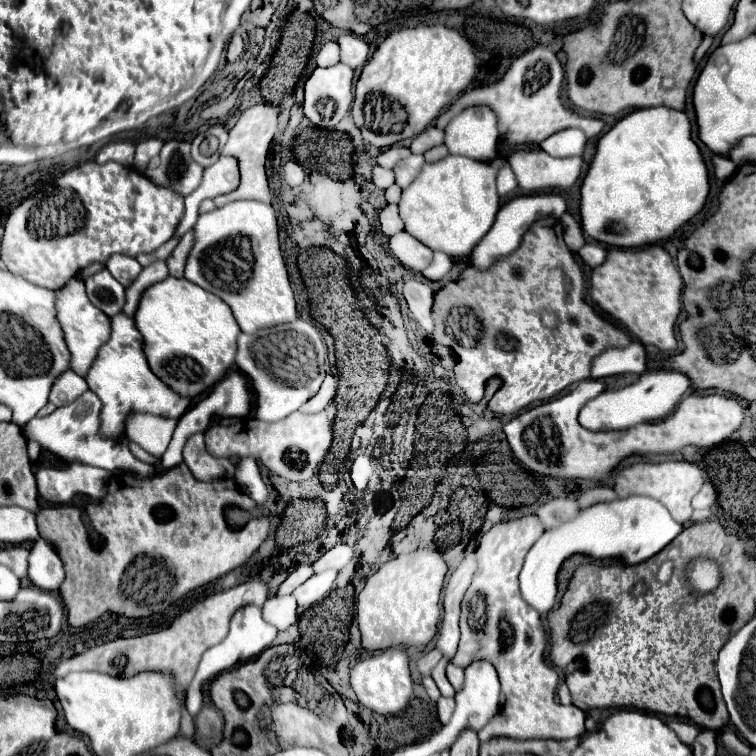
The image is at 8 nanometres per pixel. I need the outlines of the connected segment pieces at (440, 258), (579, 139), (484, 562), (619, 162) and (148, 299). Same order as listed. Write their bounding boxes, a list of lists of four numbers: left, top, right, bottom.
[[422,252,452,281],[540,128,586,158],[436,514,586,742],[580,106,708,248],[134,276,240,400]]

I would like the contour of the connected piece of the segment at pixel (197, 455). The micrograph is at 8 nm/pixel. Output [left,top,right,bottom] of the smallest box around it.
[184,433,234,482]

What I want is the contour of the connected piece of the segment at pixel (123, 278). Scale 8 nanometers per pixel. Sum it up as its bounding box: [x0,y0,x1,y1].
[106,254,142,286]

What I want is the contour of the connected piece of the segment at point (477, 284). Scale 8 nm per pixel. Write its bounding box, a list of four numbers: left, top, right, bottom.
[434,218,630,414]

